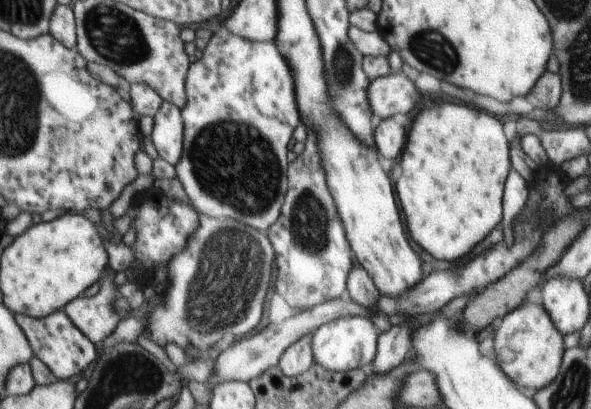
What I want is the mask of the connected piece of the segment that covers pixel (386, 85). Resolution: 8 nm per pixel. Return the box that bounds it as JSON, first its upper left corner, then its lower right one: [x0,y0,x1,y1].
[367,71,418,121]

